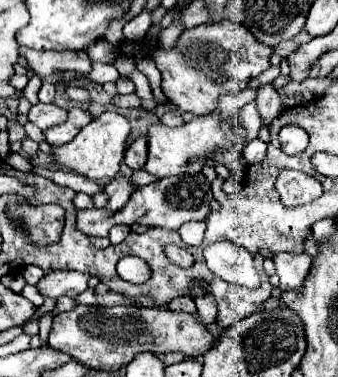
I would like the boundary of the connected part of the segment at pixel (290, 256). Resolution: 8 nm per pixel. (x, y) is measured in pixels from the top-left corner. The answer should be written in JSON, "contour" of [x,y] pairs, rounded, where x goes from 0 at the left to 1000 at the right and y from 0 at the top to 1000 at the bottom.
{"contour":[[[822,671],[805,676],[817,703],[817,729],[828,735],[828,767],[888,767],[917,714],[917,676],[905,671]]]}

